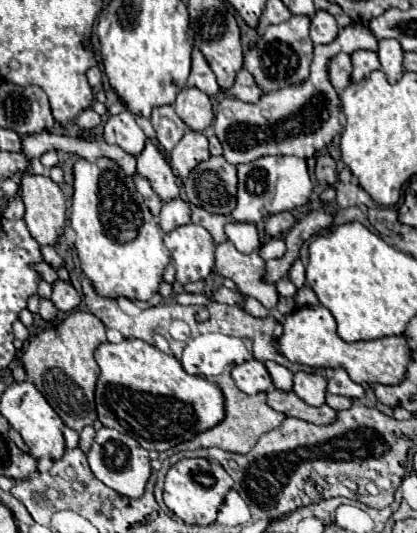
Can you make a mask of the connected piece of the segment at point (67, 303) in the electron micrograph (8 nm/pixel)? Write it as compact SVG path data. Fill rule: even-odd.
M56 280L52 284L52 298L54 306L62 312L72 312L78 304L80 304L80 294L76 292L76 288L70 284L70 282L64 282L64 280Z

